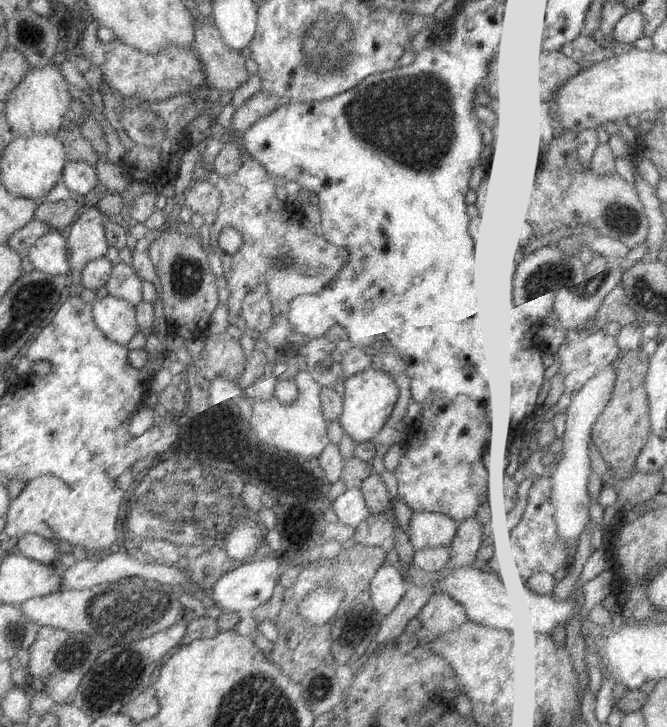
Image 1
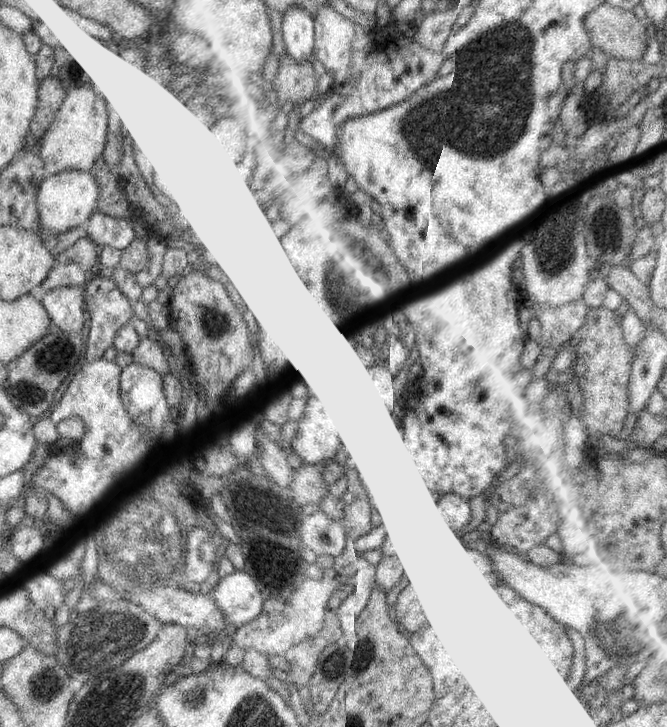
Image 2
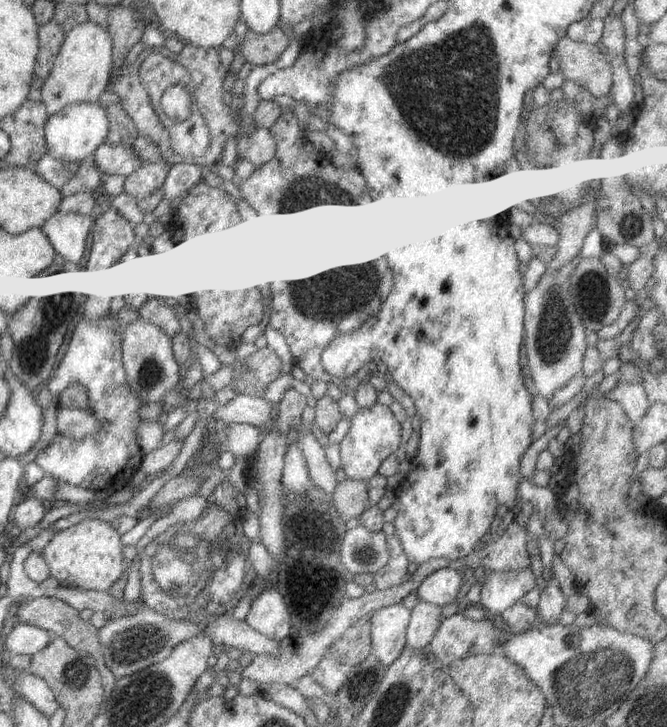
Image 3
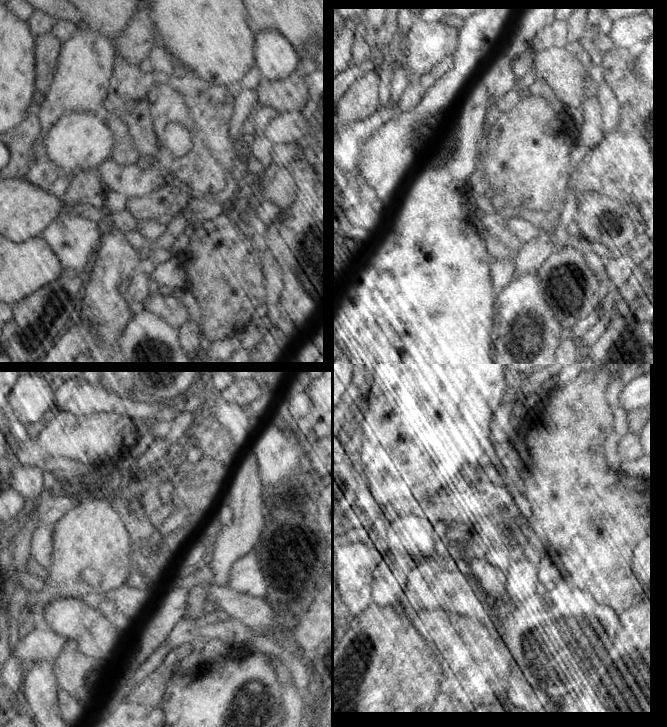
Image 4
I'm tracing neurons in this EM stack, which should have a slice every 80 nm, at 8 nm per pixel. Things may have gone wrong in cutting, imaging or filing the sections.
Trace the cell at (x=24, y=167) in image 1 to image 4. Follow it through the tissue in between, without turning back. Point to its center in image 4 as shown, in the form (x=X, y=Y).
(x=83, y=140)

